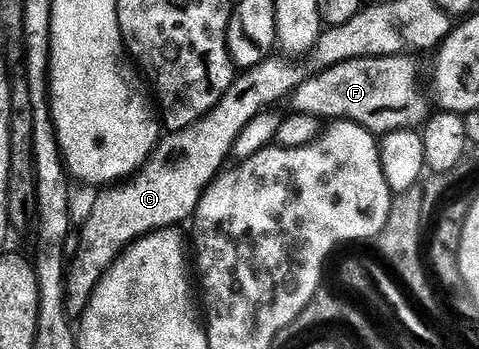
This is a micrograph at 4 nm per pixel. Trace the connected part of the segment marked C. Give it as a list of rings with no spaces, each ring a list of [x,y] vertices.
[[[267,59],[252,69],[243,70],[239,76],[241,77],[232,86],[229,84],[225,88],[222,99],[209,108],[201,121],[196,121],[190,127],[177,133],[169,132],[161,136],[155,151],[135,173],[97,192],[100,194],[97,195],[96,202],[93,203],[92,210],[89,211],[88,218],[84,221],[84,230],[80,233],[80,246],[77,247],[76,254],[71,254],[66,265],[64,307],[69,318],[83,317],[92,298],[92,292],[96,290],[96,285],[102,279],[102,275],[133,241],[137,241],[138,238],[148,233],[154,233],[157,229],[183,226],[183,221],[187,217],[189,220],[195,214],[202,195],[208,189],[208,184],[215,179],[217,173],[225,168],[224,160],[227,157],[229,159],[240,132],[251,120],[271,110],[275,106],[272,105],[275,101],[280,101],[283,97],[284,100],[291,98],[296,88],[306,79],[306,73],[303,73],[298,66],[291,65],[288,61],[273,61],[273,59]]]

